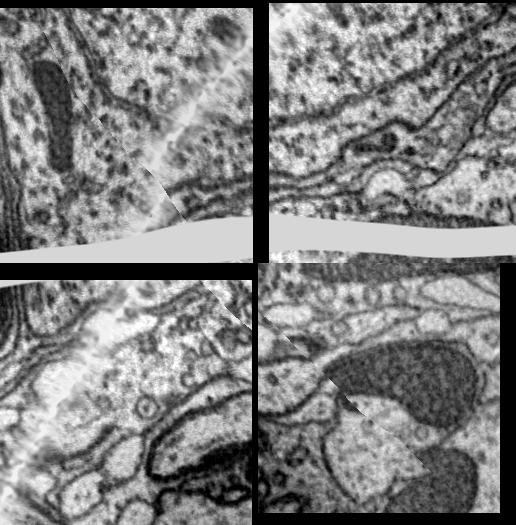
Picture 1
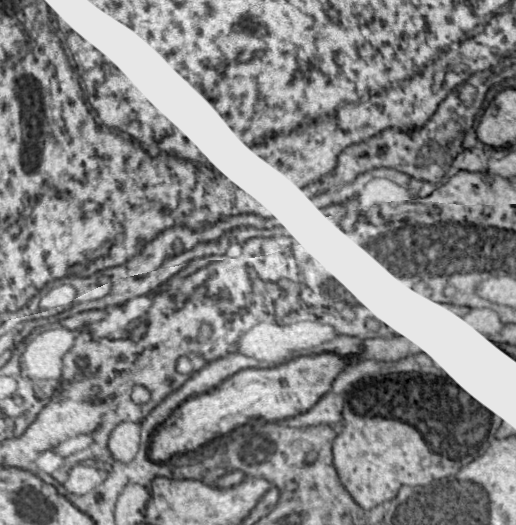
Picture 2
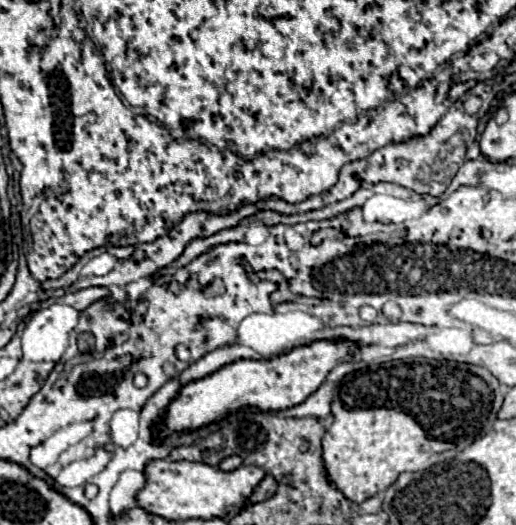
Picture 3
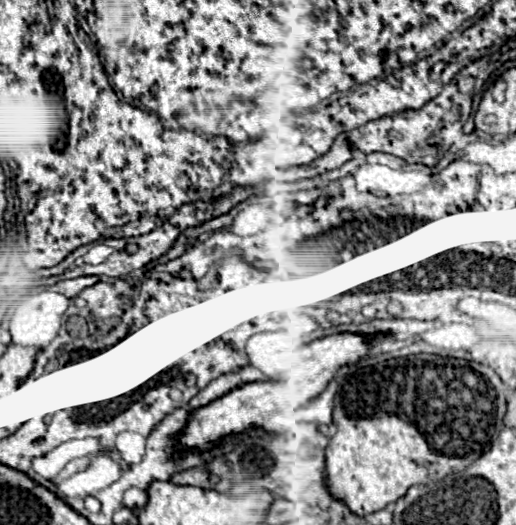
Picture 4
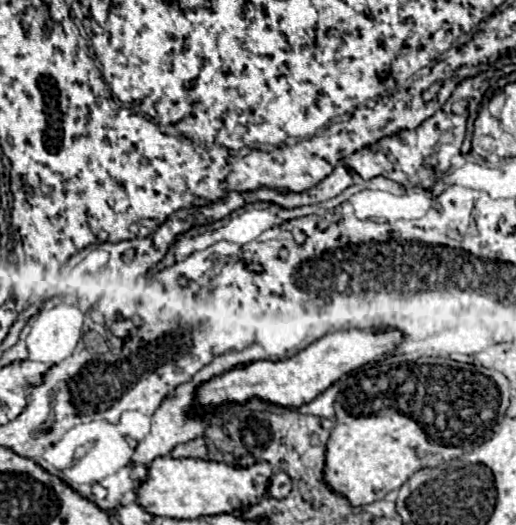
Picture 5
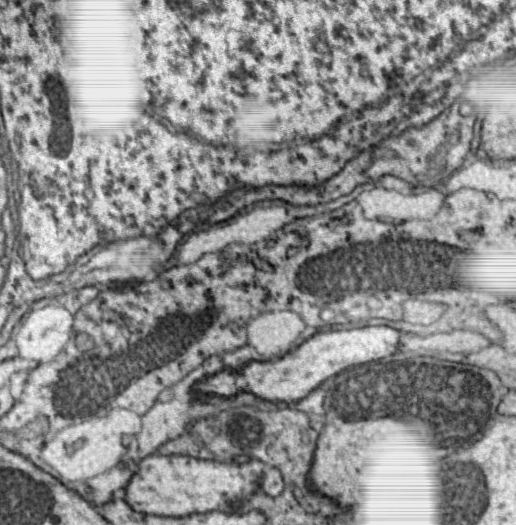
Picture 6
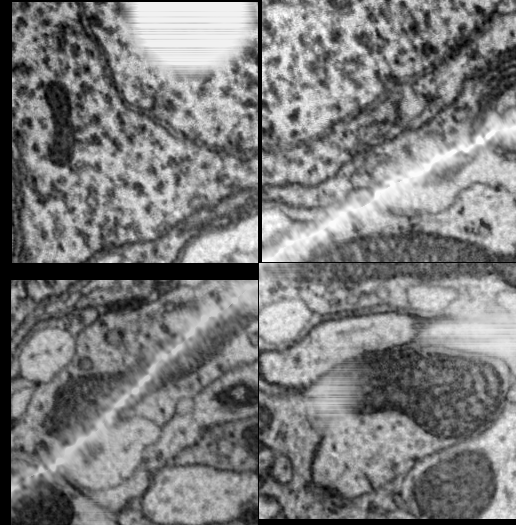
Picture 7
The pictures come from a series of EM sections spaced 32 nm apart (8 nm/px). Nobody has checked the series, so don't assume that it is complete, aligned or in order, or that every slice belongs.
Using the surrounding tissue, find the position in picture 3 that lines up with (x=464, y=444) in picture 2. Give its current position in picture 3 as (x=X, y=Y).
(x=466, y=425)

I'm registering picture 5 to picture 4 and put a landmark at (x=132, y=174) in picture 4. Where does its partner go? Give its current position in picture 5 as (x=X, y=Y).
(x=127, y=176)

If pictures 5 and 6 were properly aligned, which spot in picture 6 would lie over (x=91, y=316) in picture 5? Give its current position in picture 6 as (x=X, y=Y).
(x=82, y=316)

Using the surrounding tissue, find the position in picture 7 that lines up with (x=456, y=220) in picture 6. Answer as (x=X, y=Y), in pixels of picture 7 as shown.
(x=468, y=214)

